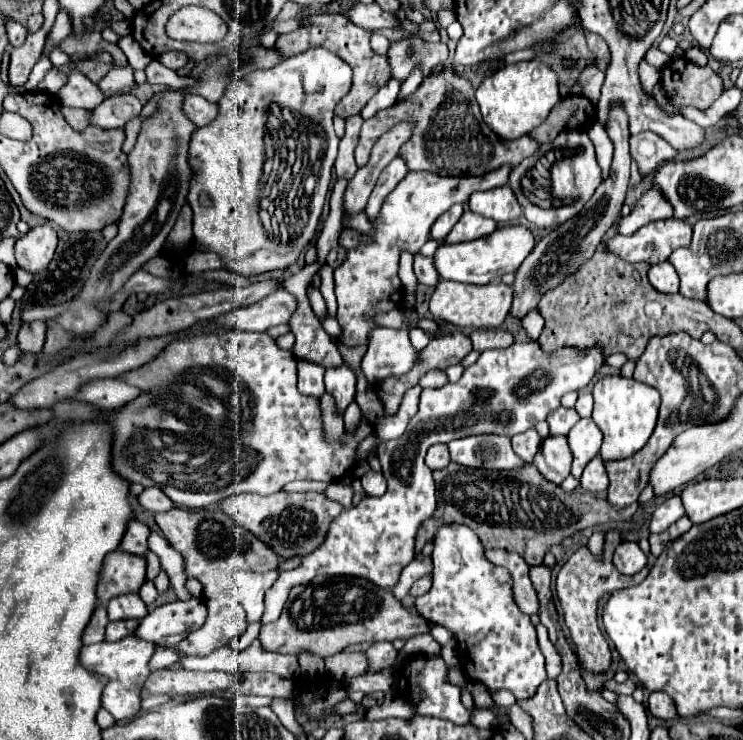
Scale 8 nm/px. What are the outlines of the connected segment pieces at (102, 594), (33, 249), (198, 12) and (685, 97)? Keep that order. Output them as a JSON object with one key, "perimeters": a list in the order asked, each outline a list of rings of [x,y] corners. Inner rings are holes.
{"perimeters":[[[[113,550],[105,556],[97,582],[97,598],[107,604],[111,598],[137,592],[145,582],[145,558],[123,550]]],[[[49,224],[35,226],[15,242],[15,258],[19,268],[31,274],[39,274],[53,260],[55,248],[57,248],[57,232]]],[[[187,6],[175,12],[167,22],[167,36],[173,40],[215,44],[229,34],[229,24],[225,24],[215,12]]],[[[673,58],[661,68],[661,88],[667,94],[663,112],[679,114],[683,106],[707,110],[723,94],[723,80],[709,66],[701,68],[687,58]]]]}

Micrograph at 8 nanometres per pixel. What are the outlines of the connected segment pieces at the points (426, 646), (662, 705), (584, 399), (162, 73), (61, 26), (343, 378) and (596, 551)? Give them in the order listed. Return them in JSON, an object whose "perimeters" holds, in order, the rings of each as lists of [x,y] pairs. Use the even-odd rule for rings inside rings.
{"perimeters":[[[[421,634],[421,636],[413,636],[413,640],[407,640],[405,642],[405,648],[403,648],[407,654],[417,654],[417,652],[423,652],[423,654],[439,654],[441,652],[441,646],[439,642],[433,640],[431,634]]],[[[651,692],[649,694],[649,712],[663,720],[663,722],[671,722],[673,718],[677,718],[677,710],[675,704],[669,696],[665,696],[663,692]]],[[[579,394],[575,404],[575,410],[579,412],[579,416],[591,416],[591,408],[593,408],[591,394]]],[[[153,58],[147,64],[145,74],[147,74],[147,82],[151,82],[151,84],[164,84],[173,90],[185,88],[186,86],[195,86],[199,83],[197,78],[177,76],[175,71],[165,68],[157,58]]],[[[59,10],[55,26],[49,32],[49,36],[47,36],[47,44],[49,46],[59,46],[69,34],[71,34],[71,20],[69,20],[69,16],[63,10]]],[[[345,364],[339,368],[329,368],[325,372],[325,388],[335,400],[337,414],[343,416],[355,398],[355,374]]],[[[595,532],[595,534],[589,538],[589,542],[587,542],[589,552],[591,552],[597,560],[603,558],[603,546],[605,546],[605,536],[599,534],[599,532]]]]}

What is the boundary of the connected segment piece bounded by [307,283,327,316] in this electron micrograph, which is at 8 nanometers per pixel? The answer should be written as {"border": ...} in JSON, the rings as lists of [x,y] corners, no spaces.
{"border":[[[310,283],[307,288],[307,296],[309,296],[309,302],[311,302],[313,312],[315,312],[317,316],[323,316],[323,312],[327,312],[327,308],[320,289],[313,287]]]}

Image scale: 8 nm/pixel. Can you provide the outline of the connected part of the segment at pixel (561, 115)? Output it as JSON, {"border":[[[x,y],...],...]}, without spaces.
{"border":[[[567,96],[551,110],[549,118],[541,126],[537,126],[529,136],[543,144],[555,140],[559,132],[563,132],[565,128],[587,130],[589,122],[593,124],[595,118],[597,118],[595,106],[589,100],[585,100],[583,96]]]}

